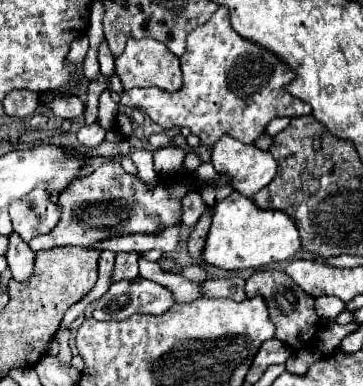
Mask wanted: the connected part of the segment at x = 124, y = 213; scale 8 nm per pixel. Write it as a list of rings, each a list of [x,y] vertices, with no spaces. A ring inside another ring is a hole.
[[[104,162],[94,174],[74,180],[70,186],[66,186],[66,190],[62,190],[58,200],[62,206],[62,218],[58,226],[50,234],[34,238],[30,242],[30,248],[34,252],[58,246],[88,248],[92,242],[104,240],[106,236],[154,234],[158,228],[180,222],[180,202],[190,190],[194,190],[194,180],[176,180],[170,188],[160,182],[154,190],[148,190],[140,178],[124,172],[118,162]]]

